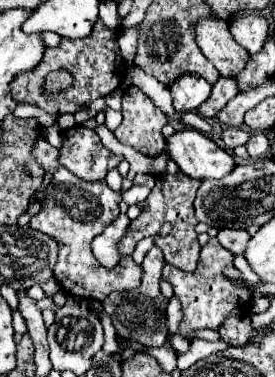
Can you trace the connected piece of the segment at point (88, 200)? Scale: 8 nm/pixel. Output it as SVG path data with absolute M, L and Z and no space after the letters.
M43 137L35 145L35 159L43 165L45 171L53 173L53 183L45 189L45 201L41 211L31 219L29 227L49 235L59 245L57 263L53 267L53 277L61 283L61 287L79 299L97 299L103 301L111 291L127 291L139 287L139 277L143 269L133 263L131 257L117 263L115 269L103 269L99 261L95 261L91 253L91 239L103 233L109 225L109 211L119 211L121 191L109 189L105 181L83 181L75 177L67 167L57 161L57 149L49 145Z

